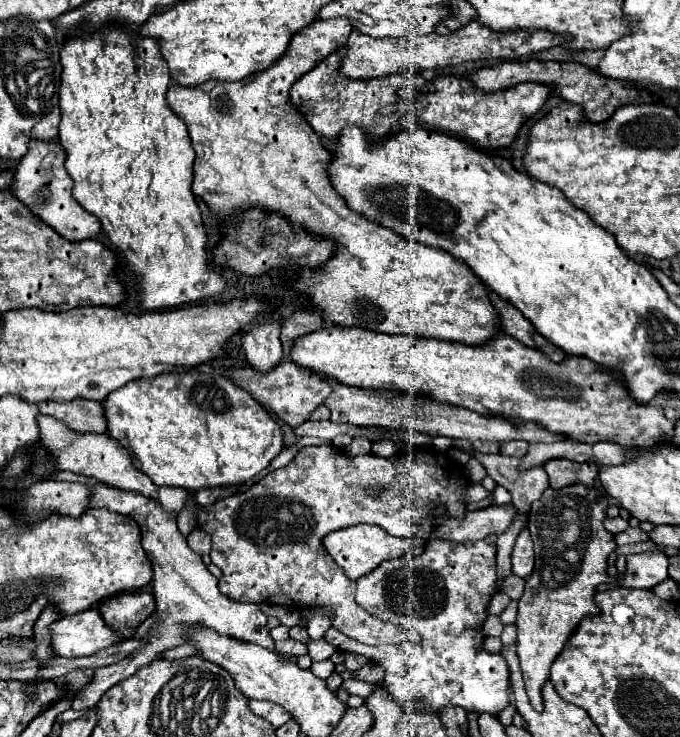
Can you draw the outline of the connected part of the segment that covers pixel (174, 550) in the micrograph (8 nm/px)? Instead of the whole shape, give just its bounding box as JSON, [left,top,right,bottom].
[72,483,274,711]

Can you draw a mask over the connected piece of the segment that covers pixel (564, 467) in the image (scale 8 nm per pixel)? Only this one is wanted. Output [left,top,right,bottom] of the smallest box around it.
[544,459,596,489]

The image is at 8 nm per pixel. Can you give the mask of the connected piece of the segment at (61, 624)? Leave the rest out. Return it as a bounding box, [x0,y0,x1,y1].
[50,609,122,657]

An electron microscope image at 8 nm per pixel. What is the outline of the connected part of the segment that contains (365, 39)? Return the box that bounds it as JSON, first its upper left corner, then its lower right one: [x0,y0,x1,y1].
[338,21,568,79]

